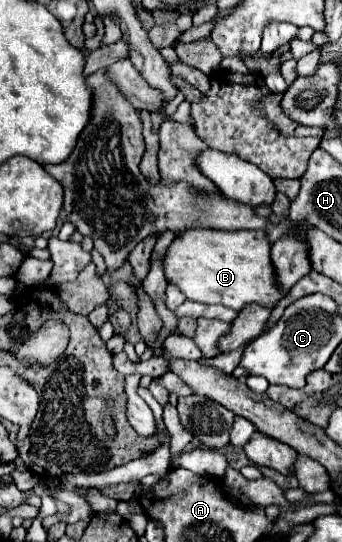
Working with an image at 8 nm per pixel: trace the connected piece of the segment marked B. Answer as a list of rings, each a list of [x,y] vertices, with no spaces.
[[[188,230],[170,244],[164,258],[164,274],[166,280],[176,284],[188,300],[222,304],[236,312],[248,304],[260,304],[272,310],[284,294],[278,288],[270,246],[264,230]]]

